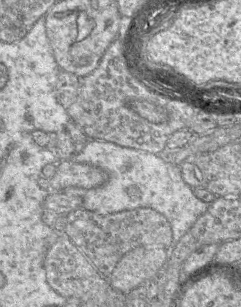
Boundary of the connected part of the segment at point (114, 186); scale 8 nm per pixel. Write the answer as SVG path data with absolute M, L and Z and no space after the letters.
M88 140L82 150L70 160L99 167L107 173L108 179L103 185L91 189L67 187L62 191L64 194L80 197L83 209L100 215L136 208L151 208L162 214L169 222L172 230L172 247L209 207L209 204L198 199L193 193L193 188L184 182L180 167L164 161L158 154L107 141Z

